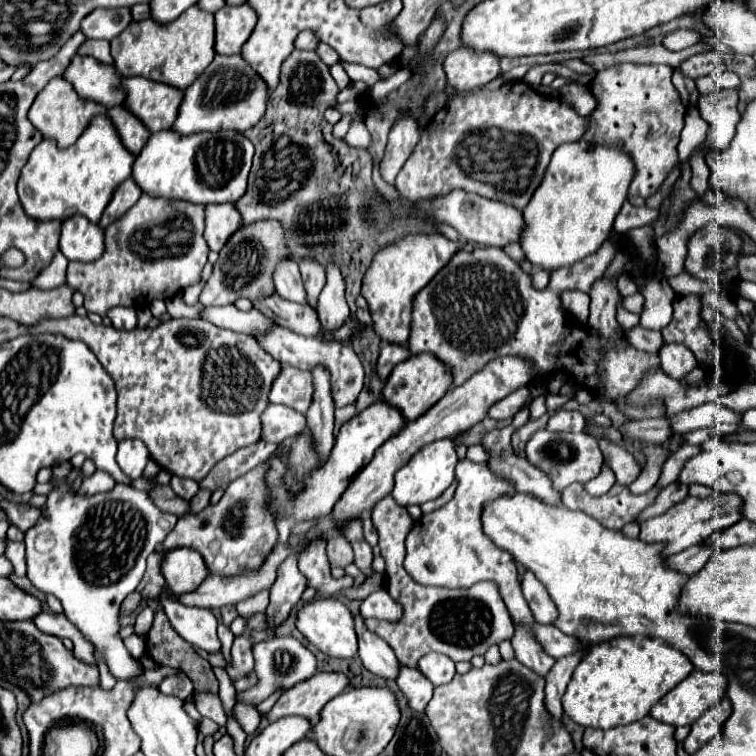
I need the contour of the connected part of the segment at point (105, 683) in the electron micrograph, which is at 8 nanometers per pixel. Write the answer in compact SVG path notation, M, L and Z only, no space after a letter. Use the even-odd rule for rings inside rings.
M101 655L98 657L98 668L100 673L100 685L103 689L112 689L112 687L116 684L116 680L113 678L111 673L108 671L108 667L105 664Z

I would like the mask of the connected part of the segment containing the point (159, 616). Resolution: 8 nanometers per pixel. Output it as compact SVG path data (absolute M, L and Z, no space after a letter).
M164 611L156 613L152 629L146 633L146 653L162 667L182 669L198 693L218 693L218 679L206 659L184 641L170 625Z

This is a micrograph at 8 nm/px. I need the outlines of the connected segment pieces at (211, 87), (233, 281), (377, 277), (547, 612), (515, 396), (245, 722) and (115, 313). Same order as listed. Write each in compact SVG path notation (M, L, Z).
M216 55L208 69L184 91L184 101L180 105L180 113L172 129L180 135L222 129L246 131L264 117L268 97L268 85L256 71L252 71L252 67L242 59L242 55Z
M276 221L244 225L244 229L230 237L228 245L220 251L212 277L202 289L202 305L230 305L238 297L248 297L252 301L262 295L272 295L272 269L276 269L276 261L282 261L284 257L290 257L290 253L282 239L282 225L276 225Z
M440 233L432 235L404 235L394 243L382 247L364 275L362 295L370 305L370 315L374 319L374 333L396 345L408 343L408 323L410 323L410 303L412 297L428 285L428 281L462 249L462 243L454 243Z
M526 571L526 575L524 575L522 593L524 593L524 599L530 605L530 611L536 619L536 623L552 625L556 621L556 617L558 617L556 605L552 603L552 599L550 599L548 591L544 589L544 585L540 581L536 581L532 571Z
M520 387L518 391L510 393L510 395L504 397L502 401L498 401L498 403L490 409L488 417L492 417L492 419L512 419L512 417L516 415L516 411L524 405L526 399L528 399L528 387Z
M252 703L234 705L234 707L232 707L232 715L234 715L234 719L240 723L240 727L244 729L246 735L252 735L252 733L258 729L260 719L262 719L260 713L256 711L256 705L252 705Z
M114 307L108 313L108 319L112 321L112 327L116 329L124 329L130 331L136 327L136 311L128 309L128 307Z

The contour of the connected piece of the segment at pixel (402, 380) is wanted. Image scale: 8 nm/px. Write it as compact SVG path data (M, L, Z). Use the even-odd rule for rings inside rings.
M420 353L420 355L410 355L406 361L394 367L382 389L382 395L386 403L400 407L402 415L408 421L412 421L424 415L434 403L438 403L446 395L448 387L452 387L452 369L444 361L438 361L432 353Z

